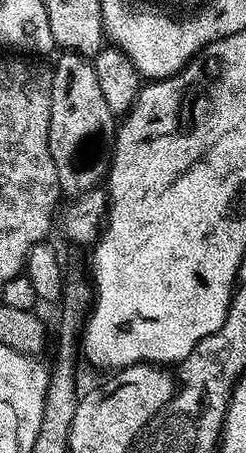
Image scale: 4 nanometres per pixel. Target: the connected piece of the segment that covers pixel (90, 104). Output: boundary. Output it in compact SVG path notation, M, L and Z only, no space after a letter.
M64 52L51 69L50 130L48 145L58 170L61 193L73 198L97 187L105 179L110 167L106 159L106 145L113 139L118 127L106 98L98 86L98 74L92 60L76 52Z

